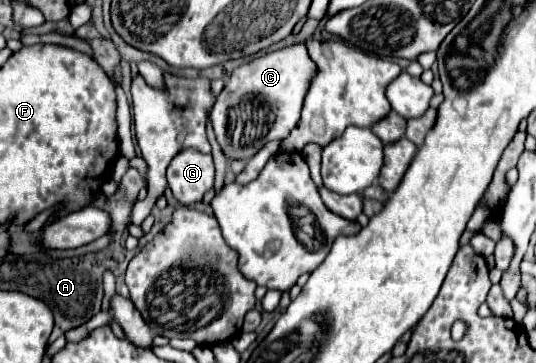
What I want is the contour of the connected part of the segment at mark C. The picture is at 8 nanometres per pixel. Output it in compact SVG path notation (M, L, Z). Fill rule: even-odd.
M297 43L293 47L285 47L279 51L271 51L263 57L256 56L253 61L237 67L231 75L231 79L227 81L225 89L219 93L217 103L211 111L211 125L217 137L217 143L221 147L221 151L225 153L227 159L251 159L265 143L275 141L275 139L285 139L291 129L297 125L299 115L301 115L301 105L305 99L305 93L309 89L309 81L315 77L315 65L307 55L307 47L305 43ZM249 99L259 99L261 103L269 105L269 109L275 109L275 121L269 125L269 131L265 137L261 139L241 139L241 143L237 143L235 139L229 139L229 109L241 105L243 101Z

